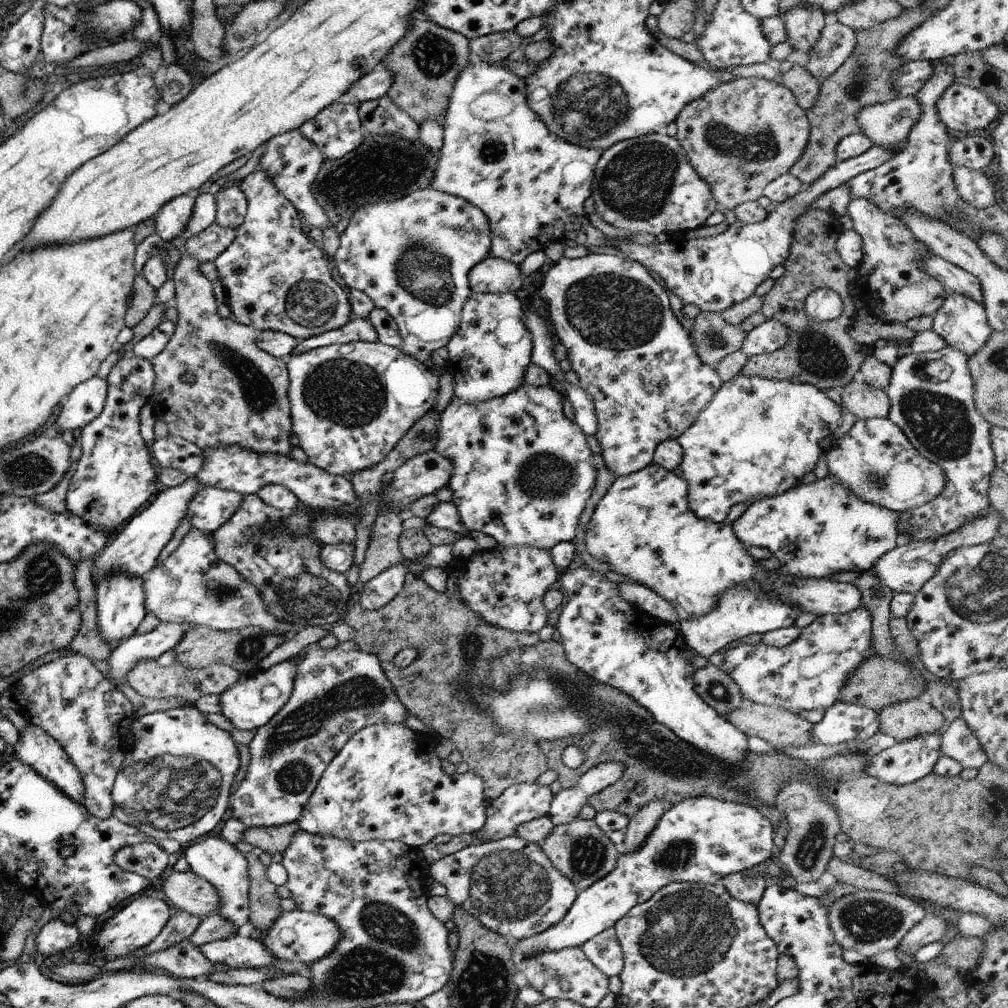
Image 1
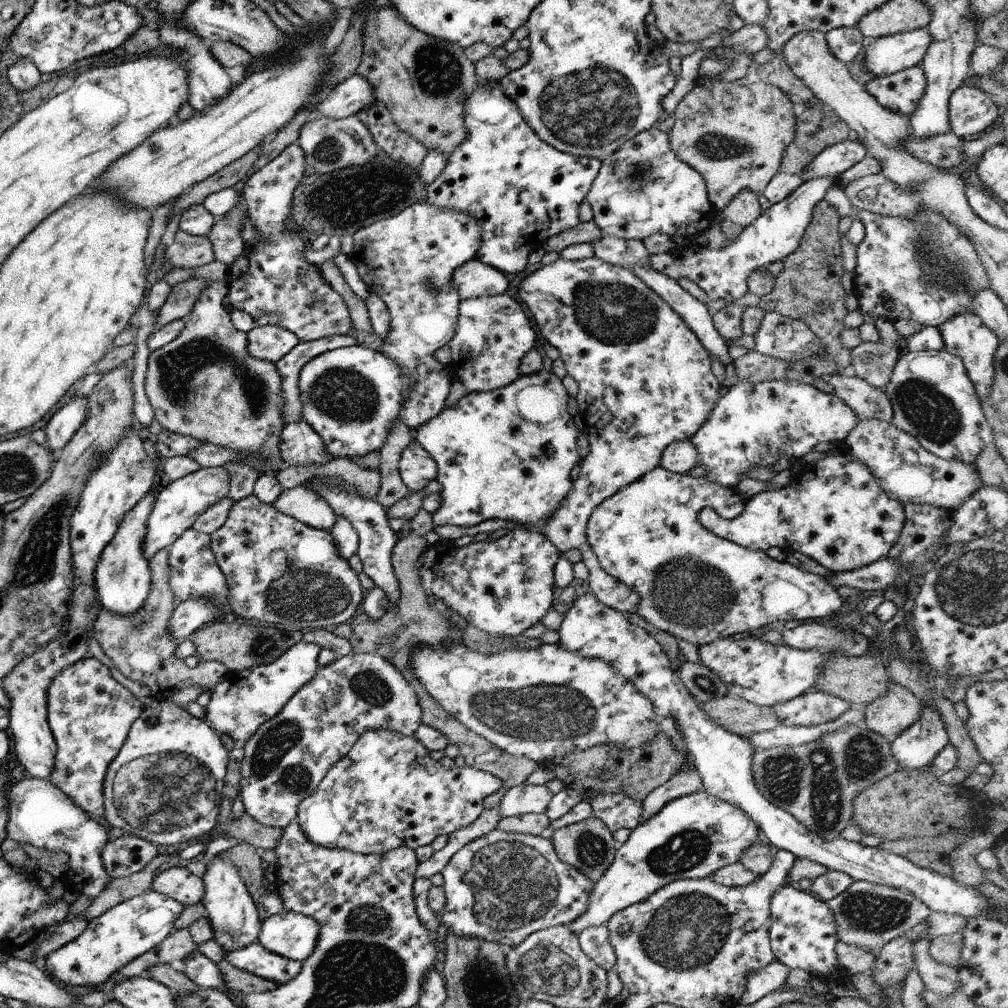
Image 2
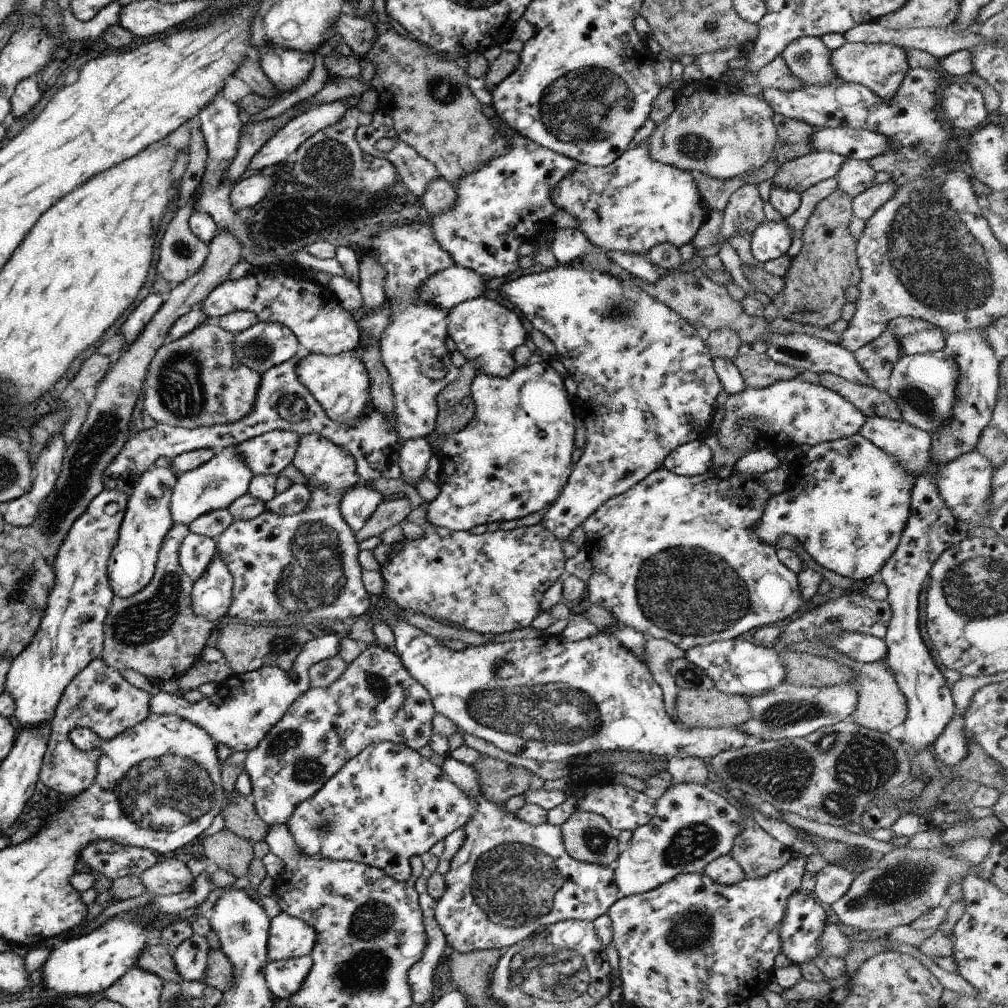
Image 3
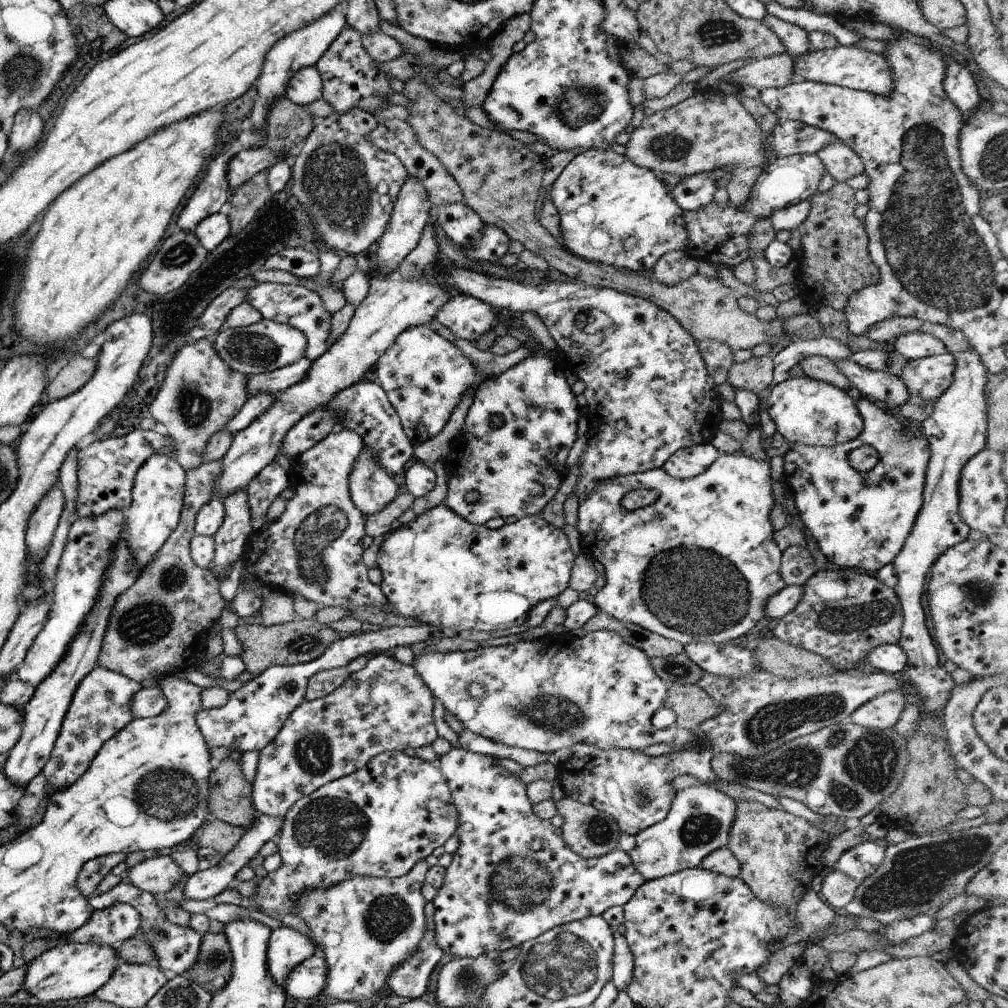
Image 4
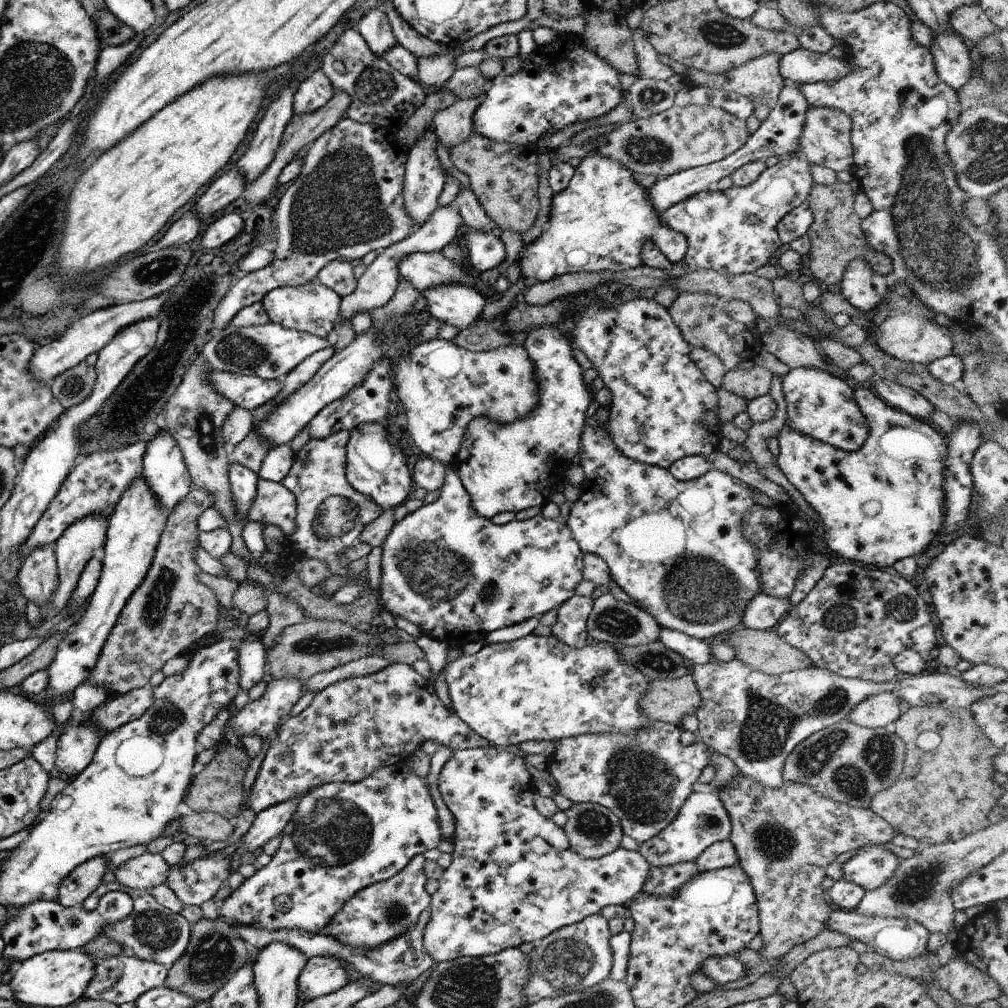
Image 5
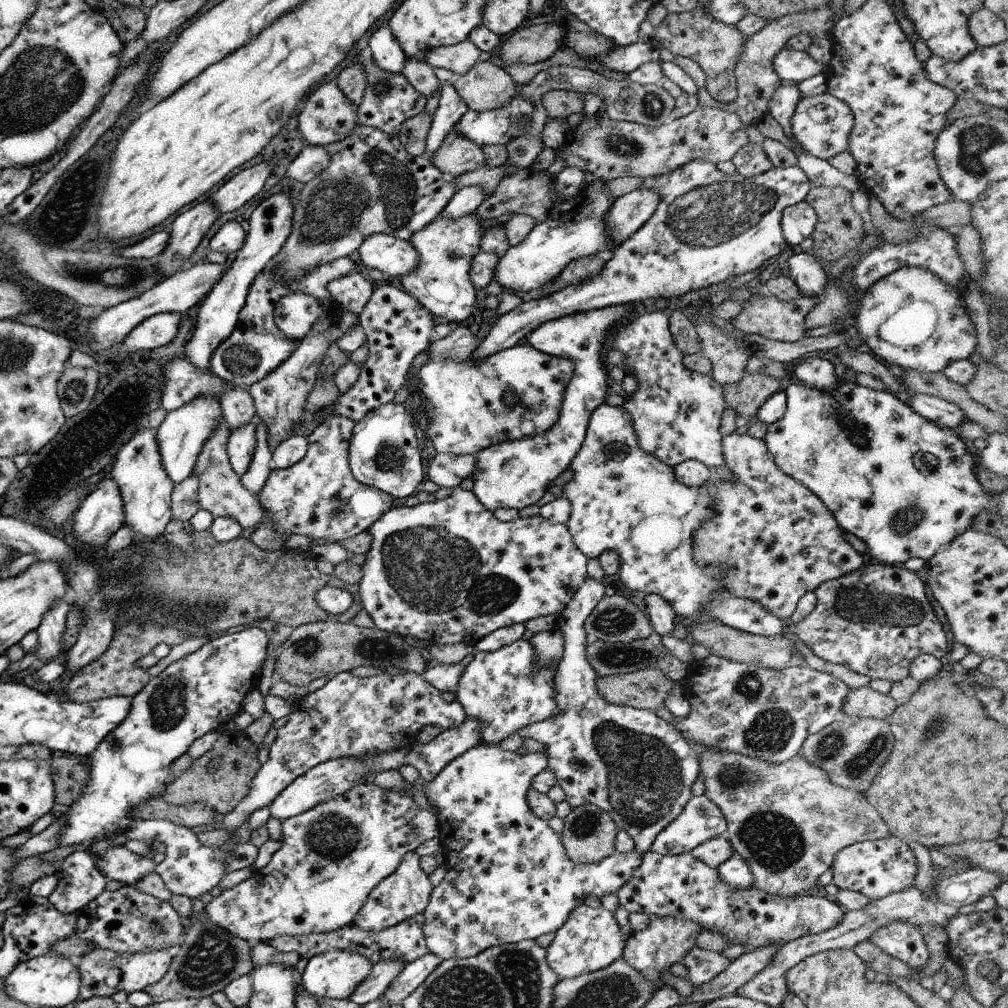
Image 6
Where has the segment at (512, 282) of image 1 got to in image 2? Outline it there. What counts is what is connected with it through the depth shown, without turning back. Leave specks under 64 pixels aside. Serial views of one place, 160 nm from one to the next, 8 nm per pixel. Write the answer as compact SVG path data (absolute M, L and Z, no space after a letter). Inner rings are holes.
M471 258L455 268L455 272L451 274L451 284L460 300L501 295L508 286L503 272L479 262L477 258Z

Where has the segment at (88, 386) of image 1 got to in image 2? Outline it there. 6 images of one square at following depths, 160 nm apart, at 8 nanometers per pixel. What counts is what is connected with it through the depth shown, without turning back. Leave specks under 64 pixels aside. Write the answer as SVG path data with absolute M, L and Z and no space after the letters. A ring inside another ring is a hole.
M75 396L47 420L47 424L42 429L47 439L43 445L49 452L54 453L55 458L57 452L61 451L83 422L87 414L85 406L87 406L87 396L79 396L79 398Z

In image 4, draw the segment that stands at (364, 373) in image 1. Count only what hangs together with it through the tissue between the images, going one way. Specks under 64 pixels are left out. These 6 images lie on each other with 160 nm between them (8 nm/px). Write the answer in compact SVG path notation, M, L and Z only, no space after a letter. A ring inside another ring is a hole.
M303 356L297 362L280 369L258 375L249 375L244 378L246 392L249 395L267 393L275 396L286 388L297 384L297 381L301 380L308 372L310 364L311 361Z

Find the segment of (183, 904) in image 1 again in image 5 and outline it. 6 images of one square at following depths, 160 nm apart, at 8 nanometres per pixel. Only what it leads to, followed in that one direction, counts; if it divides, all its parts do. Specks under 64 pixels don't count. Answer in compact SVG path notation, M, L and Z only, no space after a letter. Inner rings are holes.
M144 853L117 866L112 873L122 886L147 891L166 882L169 867L160 854Z

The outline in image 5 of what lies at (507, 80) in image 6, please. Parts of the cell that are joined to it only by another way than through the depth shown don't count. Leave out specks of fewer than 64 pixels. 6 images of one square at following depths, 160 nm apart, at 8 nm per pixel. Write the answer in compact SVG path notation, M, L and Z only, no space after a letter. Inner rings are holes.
M477 67L458 68L449 79L445 80L441 90L449 90L457 96L457 99L467 100L477 94L483 97L489 81L490 79L477 72Z

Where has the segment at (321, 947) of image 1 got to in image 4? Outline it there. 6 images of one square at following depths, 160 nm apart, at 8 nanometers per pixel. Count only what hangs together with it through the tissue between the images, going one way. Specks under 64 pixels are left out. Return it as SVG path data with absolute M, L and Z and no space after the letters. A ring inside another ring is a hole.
M280 926L272 930L267 941L266 971L276 985L283 989L287 975L315 951L315 946L304 934Z

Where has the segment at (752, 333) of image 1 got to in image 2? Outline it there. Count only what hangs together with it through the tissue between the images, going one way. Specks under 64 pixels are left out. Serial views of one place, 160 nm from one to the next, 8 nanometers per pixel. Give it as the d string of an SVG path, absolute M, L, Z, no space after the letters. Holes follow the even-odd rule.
M771 311L764 312L753 334L753 351L780 360L801 360L807 356L821 356L823 346L805 322Z

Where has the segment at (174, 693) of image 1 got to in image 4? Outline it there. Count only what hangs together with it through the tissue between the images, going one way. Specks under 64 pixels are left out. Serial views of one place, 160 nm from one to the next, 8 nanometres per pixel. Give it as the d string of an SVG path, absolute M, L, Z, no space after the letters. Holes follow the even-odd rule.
M221 459L201 463L191 471L184 471L184 495L177 526L169 533L167 540L153 553L152 559L144 564L137 580L116 598L103 635L98 654L98 666L119 673L128 679L140 683L142 680L154 678L161 680L172 675L178 665L196 648L200 648L207 636L207 629L217 622L222 613L224 602L218 592L218 580L209 568L199 568L190 557L190 540L194 534L194 518L197 511L205 503L213 499L214 484L222 471Z

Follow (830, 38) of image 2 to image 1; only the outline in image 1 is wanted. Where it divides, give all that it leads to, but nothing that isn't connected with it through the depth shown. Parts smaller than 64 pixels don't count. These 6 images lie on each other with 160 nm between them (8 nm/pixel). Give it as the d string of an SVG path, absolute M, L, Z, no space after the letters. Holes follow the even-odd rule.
M827 21L810 49L805 67L819 82L839 68L855 46L856 33L836 21Z

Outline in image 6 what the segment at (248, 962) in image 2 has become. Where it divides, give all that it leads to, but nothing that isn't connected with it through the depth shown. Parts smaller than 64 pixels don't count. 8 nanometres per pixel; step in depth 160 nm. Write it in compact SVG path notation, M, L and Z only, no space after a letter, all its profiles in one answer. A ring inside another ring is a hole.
M331 949L312 956L301 973L299 984L317 999L348 999L356 986L369 974L372 964L366 956L347 949Z

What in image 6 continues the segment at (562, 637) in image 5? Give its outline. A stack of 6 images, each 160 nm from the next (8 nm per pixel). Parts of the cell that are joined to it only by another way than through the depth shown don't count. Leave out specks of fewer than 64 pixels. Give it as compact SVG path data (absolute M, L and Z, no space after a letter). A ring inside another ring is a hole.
M586 576L571 600L557 614L556 624L564 636L563 652L552 678L556 715L535 721L517 729L520 737L531 737L544 744L547 752L547 769L551 769L556 784L563 790L565 802L571 808L593 805L613 819L618 830L625 831L634 842L633 852L649 851L653 839L667 824L671 824L692 797L691 785L699 777L696 750L688 744L675 727L647 709L636 709L605 702L596 691L596 674L590 669L584 653L586 634L583 621L593 607L604 597L603 584Z

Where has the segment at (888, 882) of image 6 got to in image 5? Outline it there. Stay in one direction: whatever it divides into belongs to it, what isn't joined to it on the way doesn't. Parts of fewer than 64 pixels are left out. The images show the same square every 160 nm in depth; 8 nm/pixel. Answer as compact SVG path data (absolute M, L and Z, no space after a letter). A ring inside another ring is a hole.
M867 845L857 850L843 866L841 866L842 879L853 882L863 891L874 890L897 868L900 858L897 858L889 848L879 845Z

